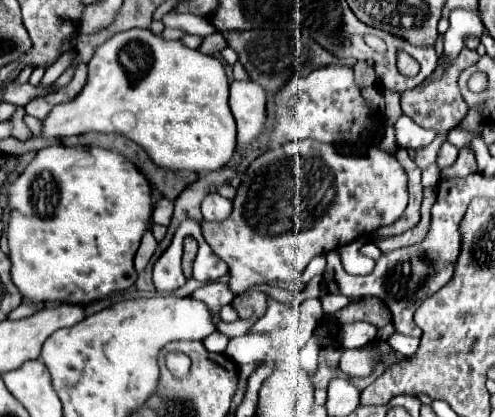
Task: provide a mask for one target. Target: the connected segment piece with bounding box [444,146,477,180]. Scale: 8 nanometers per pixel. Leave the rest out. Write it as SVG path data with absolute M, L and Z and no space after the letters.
M463 146L459 150L457 163L463 169L452 169L452 173L444 173L444 180L463 178L469 174L473 174L473 172L477 172L477 158L475 158L475 152L473 152L471 146Z

